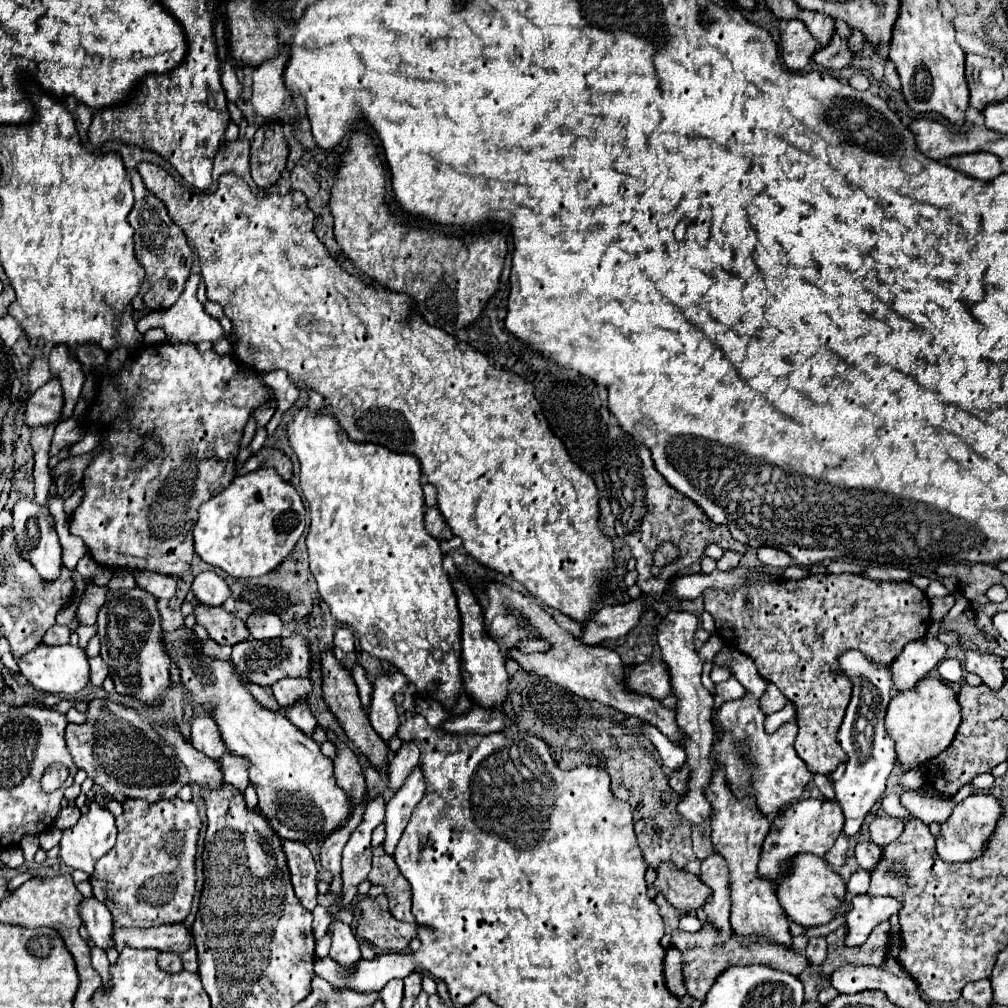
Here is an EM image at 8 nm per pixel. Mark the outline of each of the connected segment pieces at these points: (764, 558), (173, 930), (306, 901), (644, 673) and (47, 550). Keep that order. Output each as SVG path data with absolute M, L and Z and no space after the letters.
M768 546L758 548L758 560L770 568L786 568L792 564L792 558L786 552L776 550L776 548L768 548Z
M164 924L156 928L118 928L114 932L114 942L118 948L154 948L158 952L186 952L194 940L190 930L180 924Z
M292 840L282 842L282 848L288 862L290 882L294 886L300 904L308 910L314 910L318 892L316 892L316 866L310 850L306 848L306 844L292 842Z
M650 658L644 664L630 668L626 684L630 690L648 694L656 700L664 700L666 696L672 694L670 672L668 672L668 666L660 658Z
M22 498L14 506L12 514L14 514L14 540L16 540L16 546L20 548L20 554L24 554L26 560L36 568L36 572L40 572L40 578L44 582L56 580L56 576L60 576L62 560L60 560L60 542L48 508L38 506L34 500Z

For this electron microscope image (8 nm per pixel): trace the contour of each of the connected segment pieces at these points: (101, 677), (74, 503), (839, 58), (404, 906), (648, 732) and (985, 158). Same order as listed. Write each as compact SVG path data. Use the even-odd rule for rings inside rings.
M100 656L90 658L90 682L94 686L102 686L106 676L108 676L108 666L104 664L104 660Z
M80 483L78 490L65 500L64 512L67 516L70 516L74 512L74 510L80 505L83 495L84 489L82 483Z
M834 34L832 42L814 54L814 62L822 68L842 70L852 62L852 52L848 50L848 44L838 34Z
M382 846L372 848L372 870L370 870L368 882L372 886L382 886L384 888L384 892L388 896L390 914L396 920L414 922L414 916L410 912L410 904L412 904L410 884L400 874L394 858L388 856Z
M642 726L642 734L646 738L650 738L650 742L656 746L656 750L660 752L660 758L664 762L664 766L674 772L676 768L682 768L684 762L686 762L686 752L682 746L678 744L672 744L664 734L660 734L654 726Z
M976 152L976 154L964 154L964 156L952 156L946 160L946 164L958 172L964 172L966 176L978 178L978 180L992 180L998 174L1002 174L1000 160L988 152Z

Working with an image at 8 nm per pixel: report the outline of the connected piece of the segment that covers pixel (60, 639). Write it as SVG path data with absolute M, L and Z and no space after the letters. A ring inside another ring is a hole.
M54 624L42 638L42 644L48 646L60 646L60 644L68 644L70 642L70 630L66 626L58 626Z

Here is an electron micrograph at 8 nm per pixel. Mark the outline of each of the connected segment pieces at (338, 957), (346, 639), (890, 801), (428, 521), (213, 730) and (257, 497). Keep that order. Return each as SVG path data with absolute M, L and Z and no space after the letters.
M334 920L330 924L330 932L332 932L332 948L330 948L330 958L336 960L342 968L352 970L354 964L362 958L360 956L360 944L356 940L354 930L344 924Z
M338 628L334 632L334 646L344 654L354 652L354 634L350 632L350 628Z
M890 794L882 800L884 800L884 806L882 806L882 809L889 816L903 819L910 815L909 812L900 804L900 796L897 794Z
M436 506L428 508L426 510L426 516L424 516L424 528L430 532L432 538L436 540L450 540L452 538L452 530L446 526L442 514L438 512Z
M208 712L194 718L190 742L198 752L204 752L208 758L214 758L214 760L222 758L222 754L226 752L226 748L220 740L220 732Z
M272 468L236 476L234 482L200 506L194 528L194 550L210 566L234 578L254 578L272 572L296 546L304 532L306 508L300 494Z

